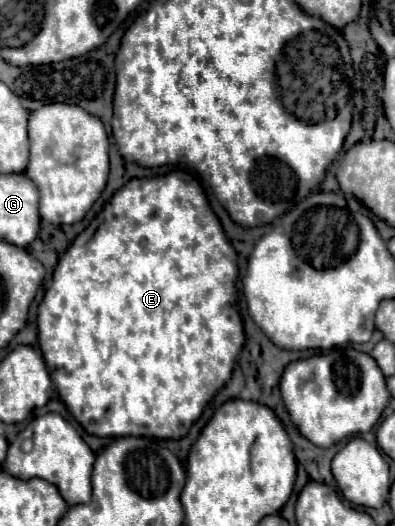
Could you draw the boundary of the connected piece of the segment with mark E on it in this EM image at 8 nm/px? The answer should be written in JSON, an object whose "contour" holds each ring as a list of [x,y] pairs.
{"contour":[[[175,170],[163,176],[131,180],[121,190],[113,194],[107,202],[103,212],[83,230],[67,252],[61,256],[55,272],[53,282],[45,292],[45,298],[37,312],[37,326],[39,326],[39,348],[43,352],[45,364],[49,372],[63,372],[51,374],[53,384],[75,416],[75,420],[95,436],[153,436],[165,440],[179,440],[183,438],[191,424],[201,416],[205,404],[227,384],[233,372],[233,362],[239,350],[243,348],[245,334],[243,322],[239,312],[236,312],[237,299],[235,283],[237,281],[237,254],[225,242],[221,224],[217,216],[209,210],[201,184],[187,172]]]}

